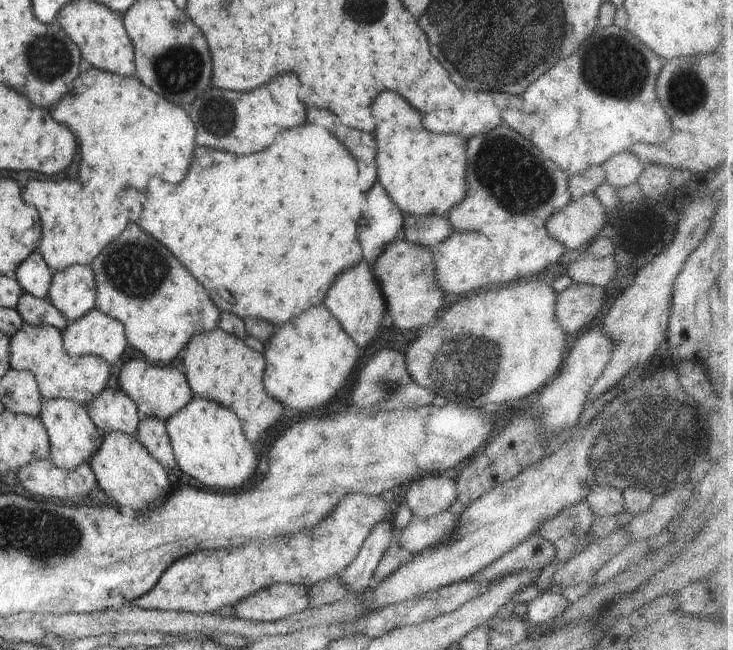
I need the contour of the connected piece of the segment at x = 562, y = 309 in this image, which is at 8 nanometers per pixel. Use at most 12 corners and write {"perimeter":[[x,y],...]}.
{"perimeter":[[571,283],[555,315],[568,340],[604,304],[604,288]]}

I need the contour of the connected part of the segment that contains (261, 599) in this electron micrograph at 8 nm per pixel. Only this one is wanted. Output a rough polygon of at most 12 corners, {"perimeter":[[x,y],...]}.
{"perimeter":[[273,584],[232,617],[274,622],[310,608],[308,585]]}

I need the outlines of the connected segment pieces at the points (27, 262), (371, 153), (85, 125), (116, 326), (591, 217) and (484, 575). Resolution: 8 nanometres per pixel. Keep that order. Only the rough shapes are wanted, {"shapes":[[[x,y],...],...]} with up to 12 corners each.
{"shapes":[[[36,250],[16,267],[24,293],[47,298],[54,271]],[[308,108],[306,120],[324,126],[358,163],[366,192],[377,181],[373,133],[346,127],[332,112]],[[92,67],[48,108],[78,140],[84,188],[180,182],[183,106]],[[94,308],[61,331],[70,356],[111,365],[129,346],[124,325]],[[594,193],[572,199],[546,221],[568,250],[583,250],[604,228]],[[534,533],[470,579],[494,582],[516,569],[543,569],[551,542]]]}

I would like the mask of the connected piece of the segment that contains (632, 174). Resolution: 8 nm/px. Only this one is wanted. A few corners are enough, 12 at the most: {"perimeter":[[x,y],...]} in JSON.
{"perimeter":[[628,151],[601,165],[616,189],[634,183],[644,166]]}

